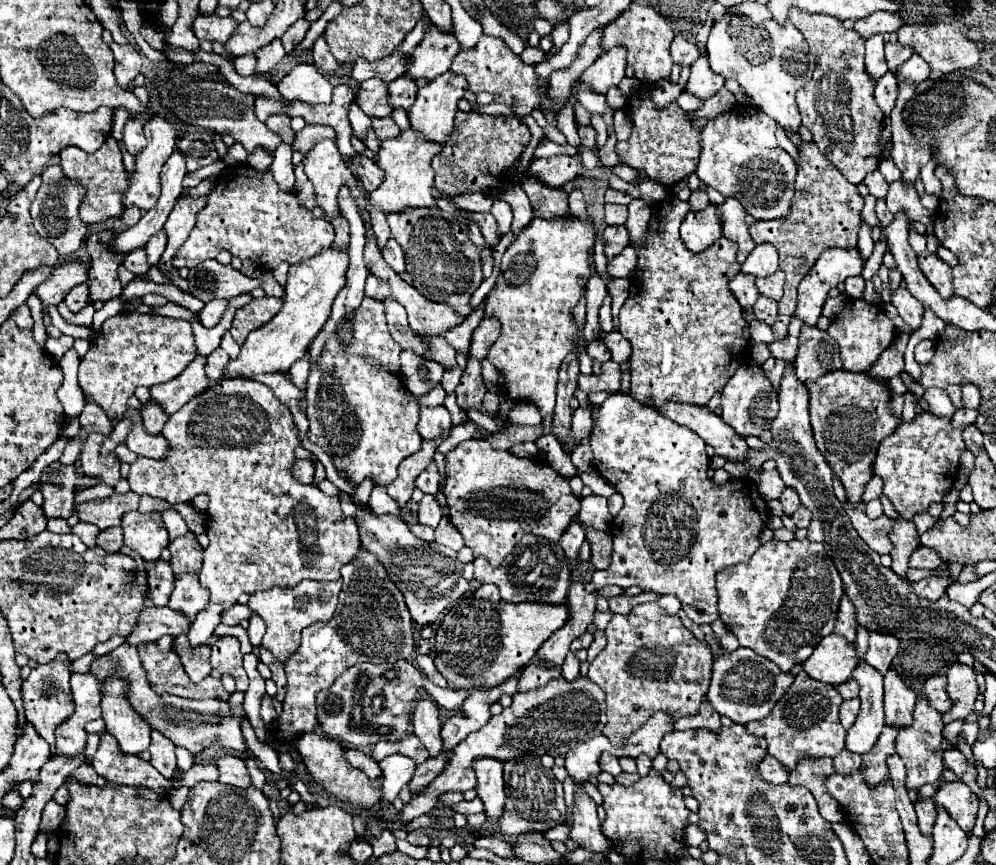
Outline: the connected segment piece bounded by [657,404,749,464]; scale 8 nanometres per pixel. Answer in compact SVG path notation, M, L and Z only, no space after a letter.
M671 404L657 410L667 418L671 418L673 422L697 432L701 438L705 438L709 446L715 448L715 454L727 458L727 462L743 464L747 460L749 446L745 444L745 440L739 438L731 430L731 426L727 426L717 414L709 412L709 408Z

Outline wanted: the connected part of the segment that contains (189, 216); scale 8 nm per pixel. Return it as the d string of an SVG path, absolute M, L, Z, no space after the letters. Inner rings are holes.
M183 198L179 202L175 202L163 230L167 234L167 248L161 256L161 262L159 262L159 268L163 272L171 272L171 270L177 270L173 266L173 258L177 256L179 248L183 246L183 242L187 240L189 232L195 228L195 220L197 220L197 214L199 210L203 210L207 204L207 198Z

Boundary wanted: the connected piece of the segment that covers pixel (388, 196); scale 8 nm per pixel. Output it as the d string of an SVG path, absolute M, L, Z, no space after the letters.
M405 130L393 140L381 142L379 150L379 168L385 172L385 178L381 186L373 192L369 192L369 204L383 208L385 214L409 210L409 208L437 208L437 200L433 198L433 168L431 158L439 154L441 146L435 146L435 142L425 142L425 138L419 138L415 130Z

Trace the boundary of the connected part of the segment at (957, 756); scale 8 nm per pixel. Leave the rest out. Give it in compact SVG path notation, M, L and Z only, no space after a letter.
M953 748L953 750L949 750L949 752L945 750L943 762L945 762L945 766L949 766L949 768L955 772L957 778L961 778L961 776L967 772L967 760L965 760L965 756L963 756L957 748Z

